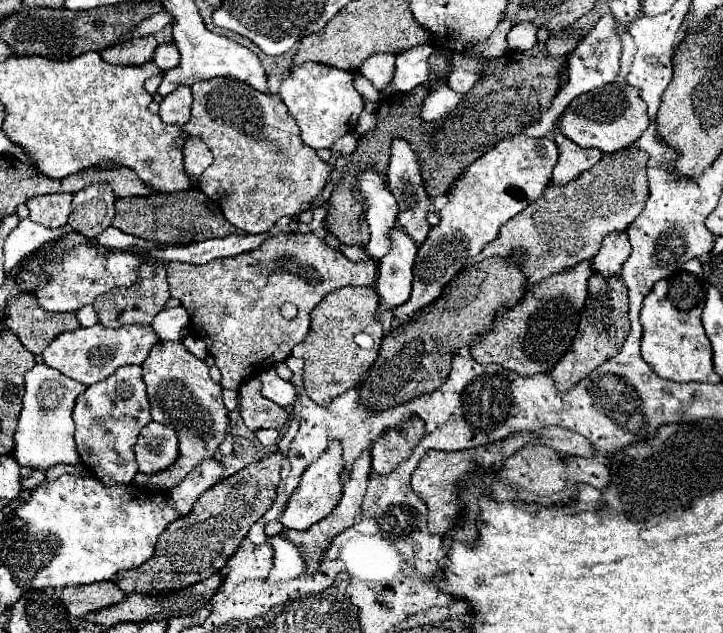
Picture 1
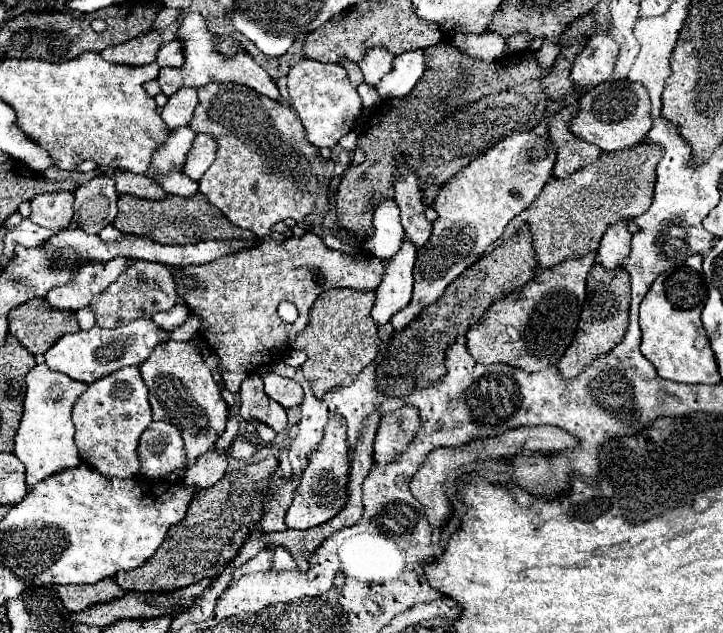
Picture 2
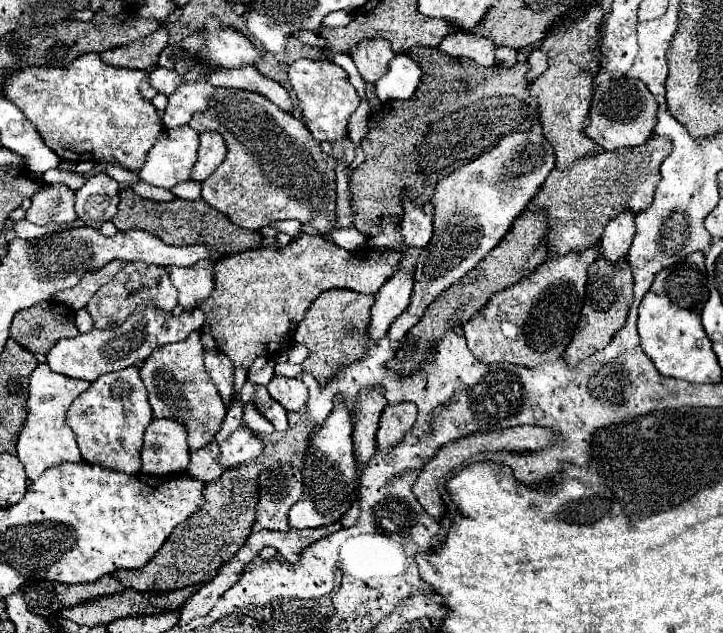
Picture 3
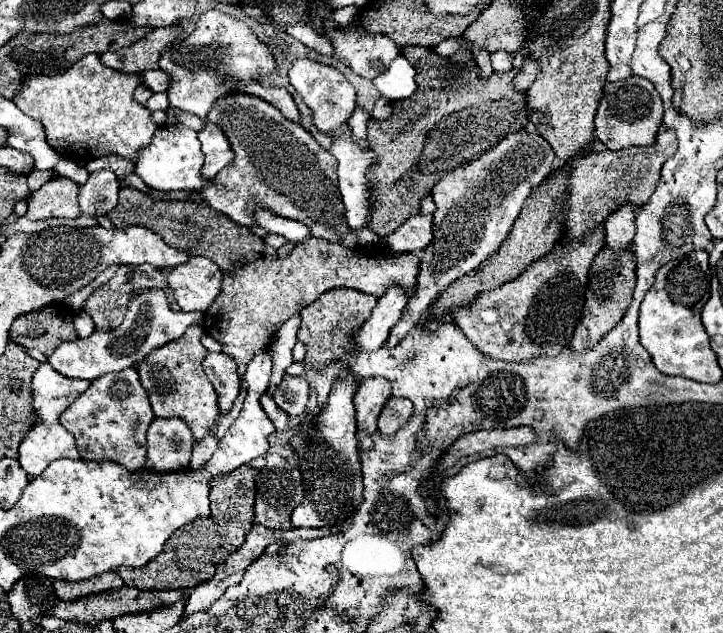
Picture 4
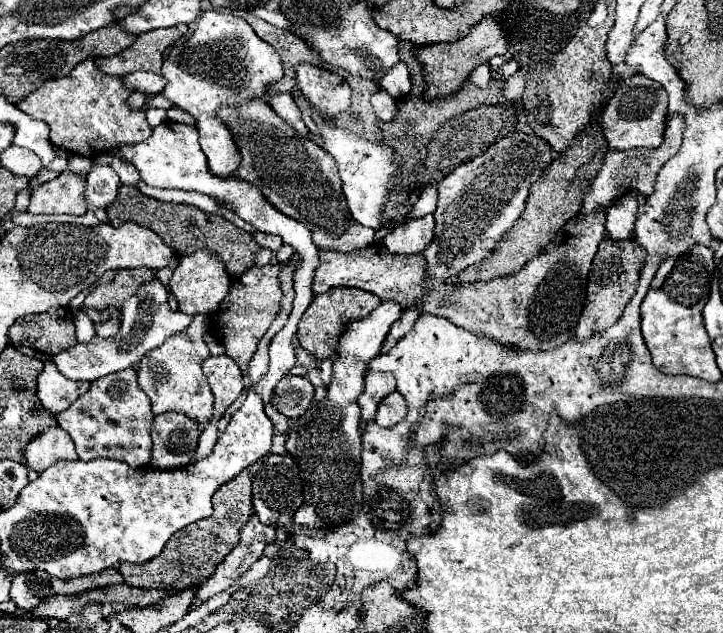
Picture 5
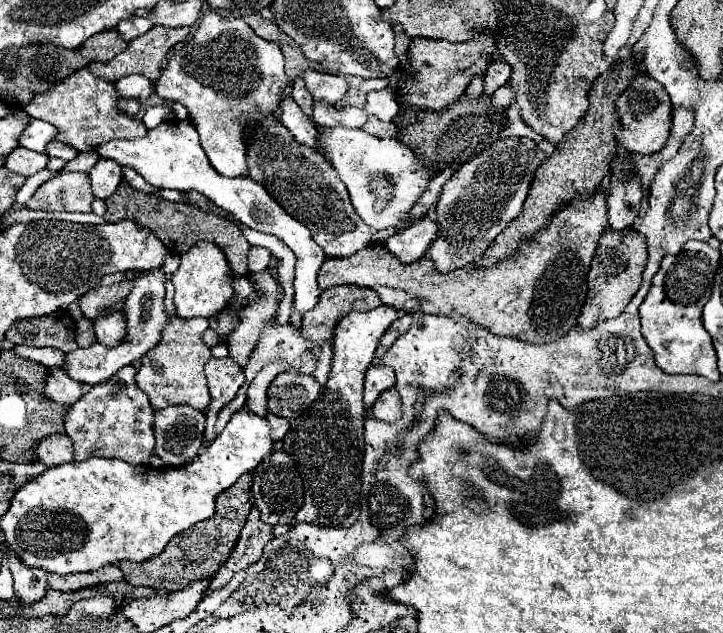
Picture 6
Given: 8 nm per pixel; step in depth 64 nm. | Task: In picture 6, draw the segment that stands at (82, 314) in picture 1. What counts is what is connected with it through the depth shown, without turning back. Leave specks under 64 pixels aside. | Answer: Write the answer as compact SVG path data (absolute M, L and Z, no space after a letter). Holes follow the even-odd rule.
M80 318L76 322L76 344L82 346L82 348L86 348L86 346L90 346L90 344L94 344L95 342L96 338L94 328L92 328L92 320Z

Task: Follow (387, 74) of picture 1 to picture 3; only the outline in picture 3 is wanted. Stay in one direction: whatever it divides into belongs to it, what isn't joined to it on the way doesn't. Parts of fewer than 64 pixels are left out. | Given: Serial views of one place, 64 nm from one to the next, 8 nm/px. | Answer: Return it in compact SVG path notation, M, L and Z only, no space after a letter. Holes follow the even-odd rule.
M382 40L360 42L358 50L354 50L352 54L356 68L360 70L362 78L370 84L376 84L388 72L388 64L392 58L394 52L390 50L390 44Z

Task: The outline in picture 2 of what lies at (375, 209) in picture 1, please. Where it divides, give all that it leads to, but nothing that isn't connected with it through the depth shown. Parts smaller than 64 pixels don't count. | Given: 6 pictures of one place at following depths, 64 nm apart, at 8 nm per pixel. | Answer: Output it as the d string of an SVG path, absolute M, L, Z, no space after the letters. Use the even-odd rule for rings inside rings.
M384 198L378 202L372 218L374 234L366 240L364 248L381 259L389 259L399 249L404 239L404 232L400 224L400 209L392 198Z

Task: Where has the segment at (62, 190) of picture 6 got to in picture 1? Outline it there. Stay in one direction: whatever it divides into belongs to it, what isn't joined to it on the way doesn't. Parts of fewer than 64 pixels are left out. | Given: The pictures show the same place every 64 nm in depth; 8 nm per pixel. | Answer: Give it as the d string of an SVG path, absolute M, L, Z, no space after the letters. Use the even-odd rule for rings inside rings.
M46 194L46 196L36 196L26 202L30 210L30 220L48 226L48 228L60 228L68 222L68 216L72 212L70 208L72 194Z

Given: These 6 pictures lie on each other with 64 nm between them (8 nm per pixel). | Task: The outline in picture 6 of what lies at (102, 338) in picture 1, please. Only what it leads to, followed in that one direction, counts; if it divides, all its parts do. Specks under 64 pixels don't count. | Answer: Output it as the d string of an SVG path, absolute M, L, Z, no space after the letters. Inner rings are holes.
M160 268L144 272L134 280L134 290L126 298L124 310L126 310L126 336L120 346L106 348L96 342L88 348L76 348L74 352L68 352L64 356L62 370L72 380L78 380L82 384L106 382L122 366L134 364L136 360L140 360L146 354L146 350L152 350L162 340L162 330L170 322L170 316L164 310L164 272Z

